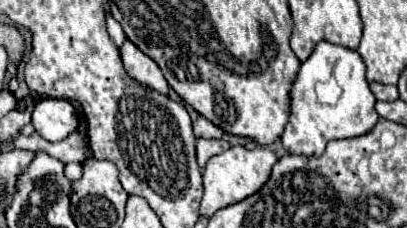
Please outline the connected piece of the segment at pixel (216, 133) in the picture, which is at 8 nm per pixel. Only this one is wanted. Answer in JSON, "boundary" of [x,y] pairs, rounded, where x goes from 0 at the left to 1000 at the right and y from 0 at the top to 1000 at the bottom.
{"boundary":[[[496,509],[472,535],[472,561],[477,561],[482,605],[545,605],[545,570],[531,561],[521,535],[511,535]]]}

